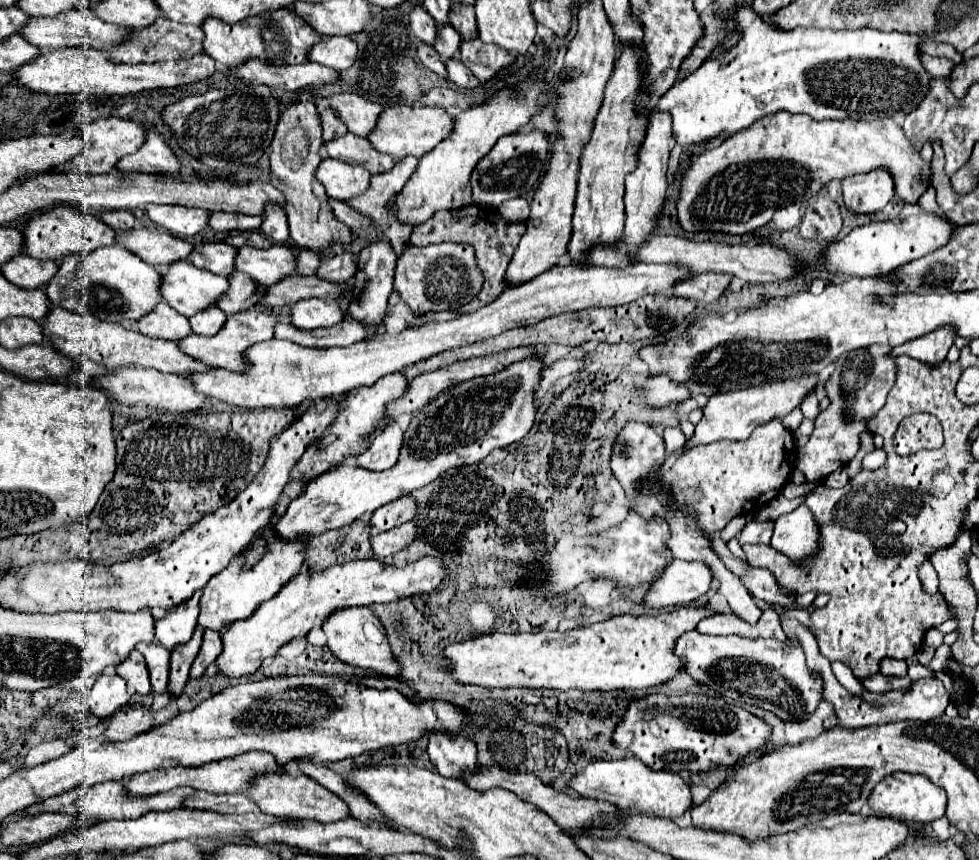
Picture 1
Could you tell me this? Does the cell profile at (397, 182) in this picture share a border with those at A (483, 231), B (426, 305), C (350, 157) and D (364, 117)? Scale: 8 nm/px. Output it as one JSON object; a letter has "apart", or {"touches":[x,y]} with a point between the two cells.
{"A":{"touches":[411,233]},"B":{"touches":[403,249]},"C":{"touches":[385,171]},"D":"apart"}

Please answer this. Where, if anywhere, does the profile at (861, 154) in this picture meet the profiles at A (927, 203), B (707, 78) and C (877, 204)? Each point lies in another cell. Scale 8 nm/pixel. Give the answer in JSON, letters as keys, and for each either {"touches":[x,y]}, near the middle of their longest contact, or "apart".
{"A":{"touches":[923,193]},"B":{"touches":[809,116]},"C":{"touches":[873,170]}}

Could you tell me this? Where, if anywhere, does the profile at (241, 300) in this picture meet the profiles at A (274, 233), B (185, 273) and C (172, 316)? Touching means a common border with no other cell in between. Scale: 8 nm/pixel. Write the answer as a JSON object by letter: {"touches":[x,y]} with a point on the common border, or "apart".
{"A":"apart","B":{"touches":[226,292]},"C":"apart"}

